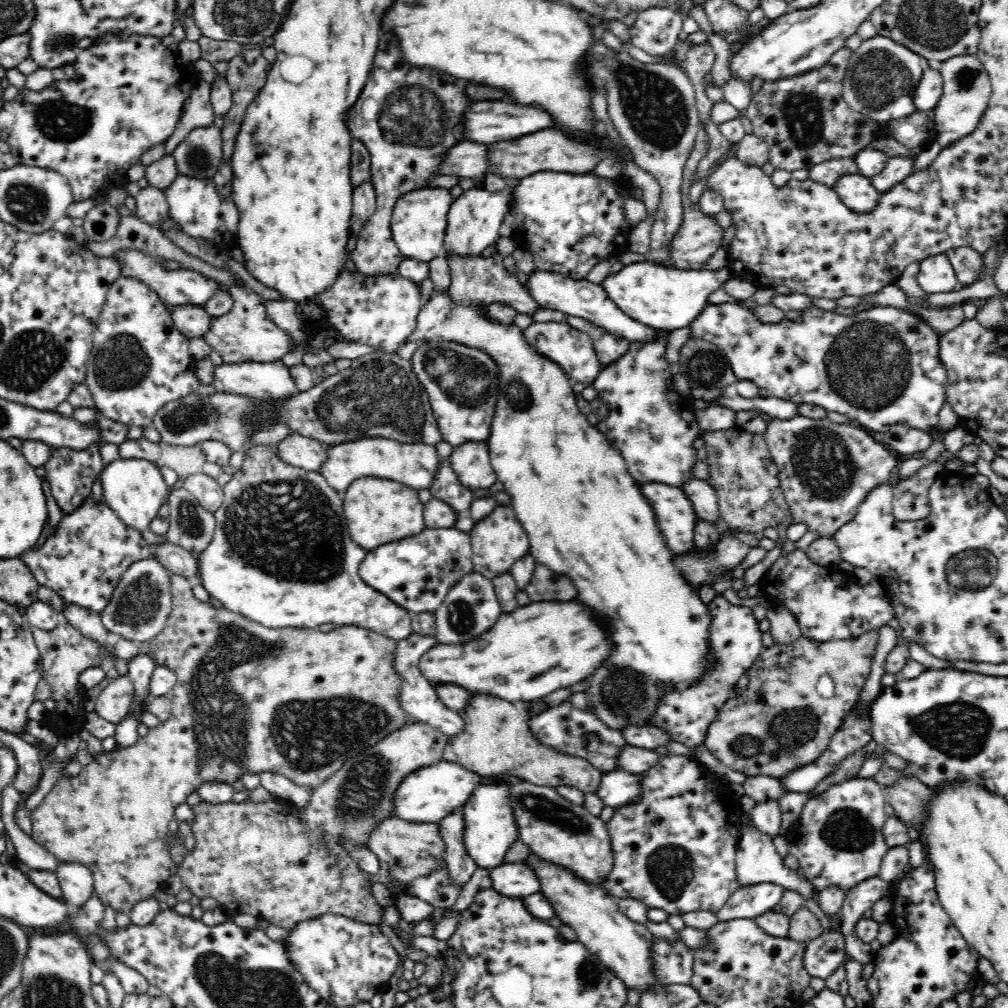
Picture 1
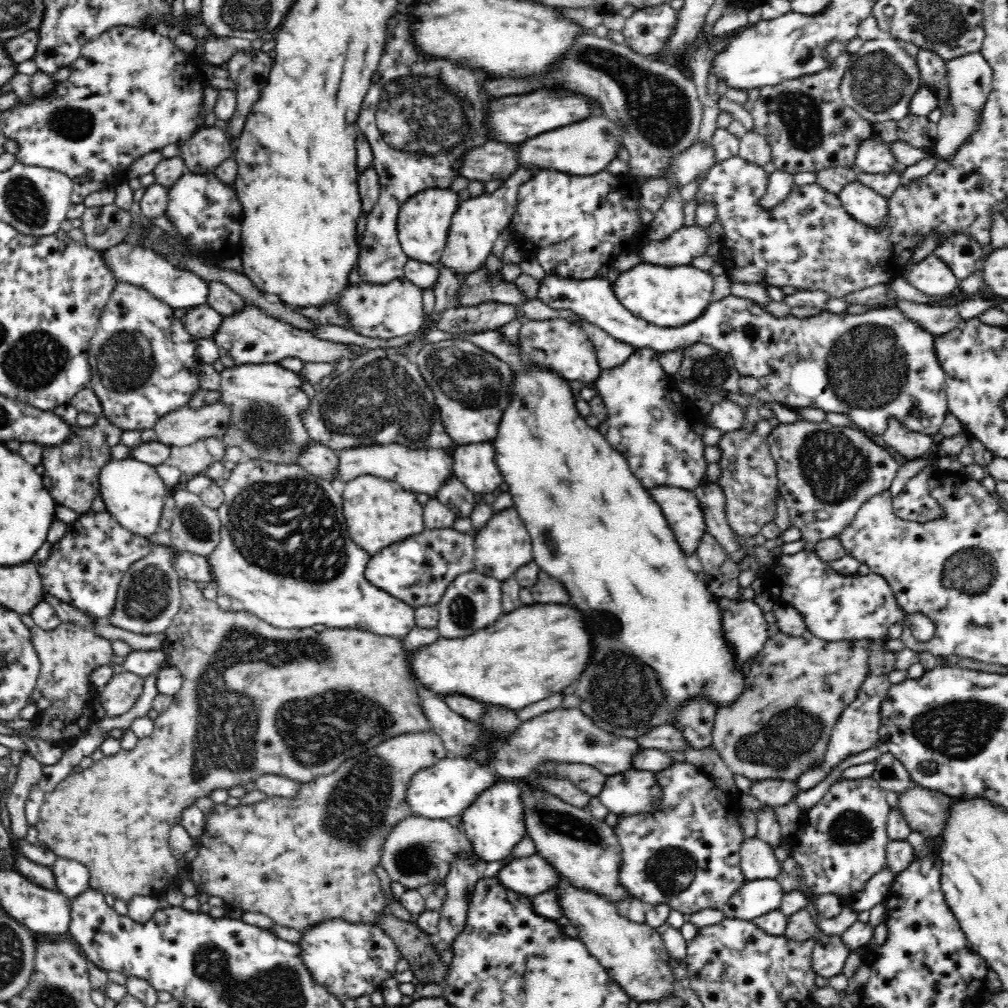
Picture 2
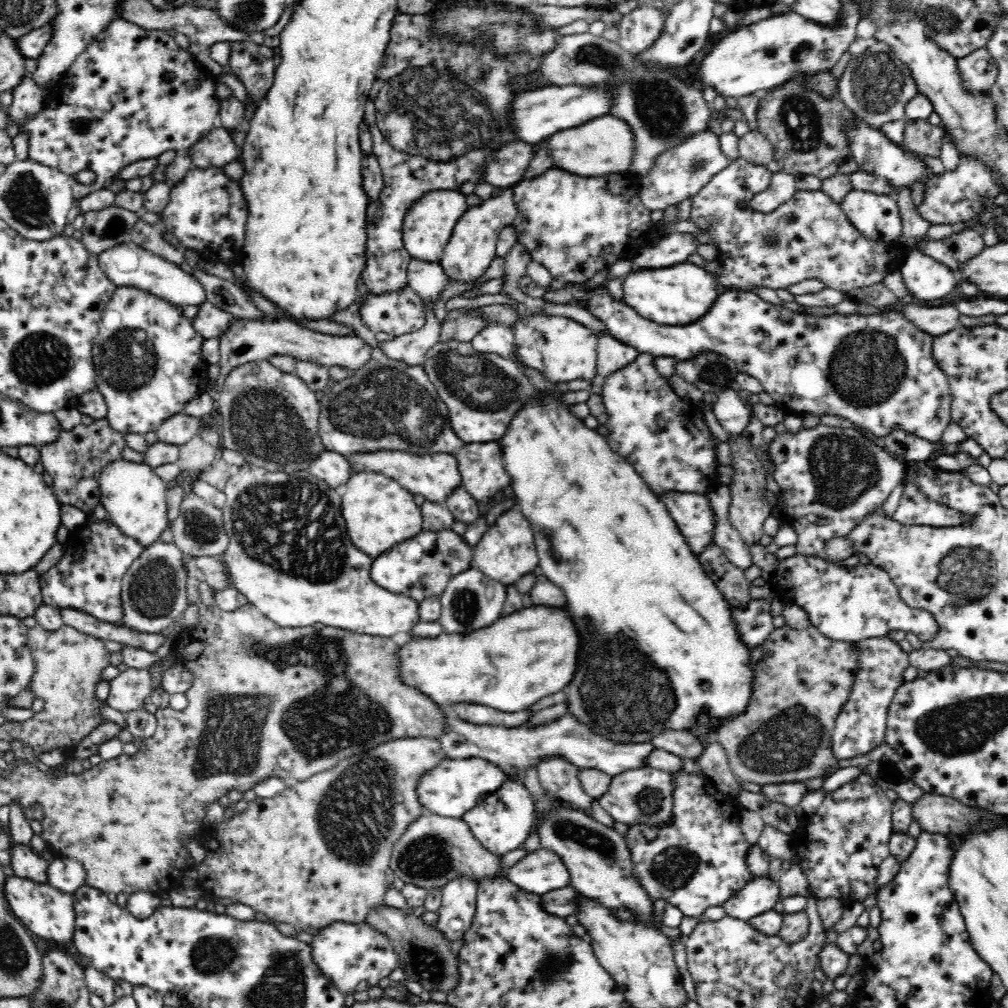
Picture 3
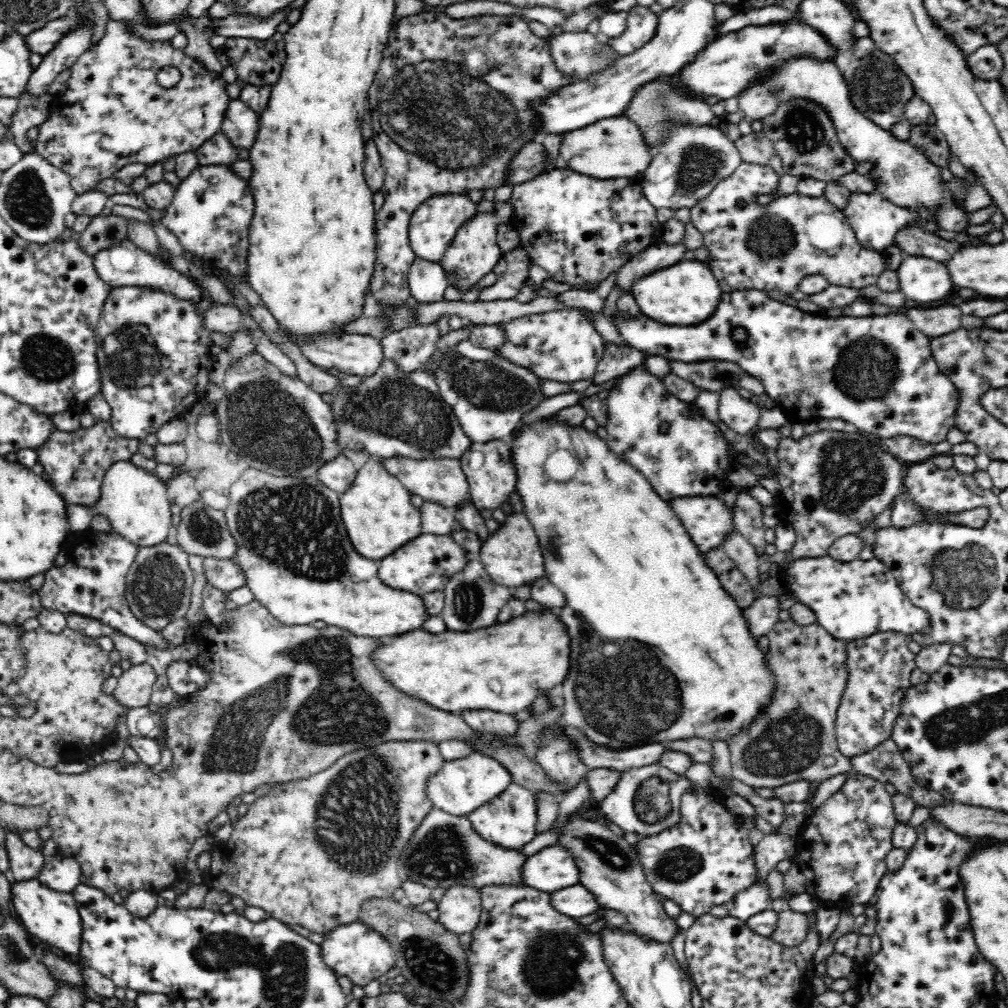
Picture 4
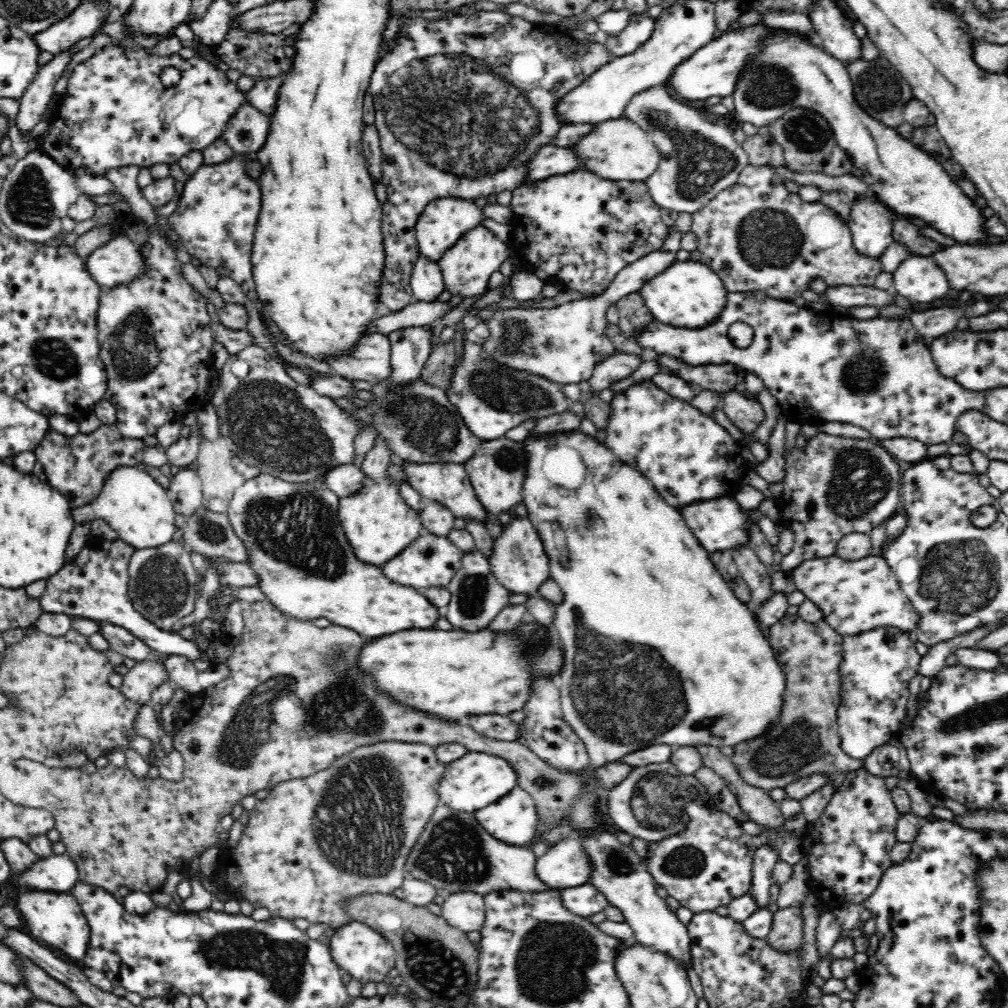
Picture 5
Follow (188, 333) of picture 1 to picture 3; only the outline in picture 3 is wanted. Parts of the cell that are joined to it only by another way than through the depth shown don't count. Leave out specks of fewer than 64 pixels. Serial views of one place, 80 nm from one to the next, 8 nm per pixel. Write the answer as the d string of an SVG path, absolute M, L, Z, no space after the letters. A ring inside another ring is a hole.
M204 301L198 306L197 314L192 320L192 327L205 339L214 338L220 336L224 330L228 330L233 318L228 312Z

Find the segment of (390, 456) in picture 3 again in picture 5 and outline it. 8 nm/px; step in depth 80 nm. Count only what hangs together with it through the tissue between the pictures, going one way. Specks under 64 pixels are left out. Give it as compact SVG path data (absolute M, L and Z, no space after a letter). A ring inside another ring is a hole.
M397 461L394 465L402 467L400 470L402 482L419 492L424 500L436 501L447 506L454 513L455 518L475 518L484 523L487 522L487 510L480 505L463 463L422 462L422 464L418 464L410 461Z

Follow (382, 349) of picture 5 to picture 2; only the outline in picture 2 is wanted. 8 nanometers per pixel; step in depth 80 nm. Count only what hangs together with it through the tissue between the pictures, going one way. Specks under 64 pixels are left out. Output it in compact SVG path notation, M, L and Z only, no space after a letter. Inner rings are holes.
M245 300L242 310L222 318L222 324L211 338L215 341L219 358L226 368L242 364L279 363L286 357L299 358L305 363L313 362L313 368L318 362L334 363L344 356L353 360L348 345L318 340L311 331L294 328L292 324L274 318L270 313Z

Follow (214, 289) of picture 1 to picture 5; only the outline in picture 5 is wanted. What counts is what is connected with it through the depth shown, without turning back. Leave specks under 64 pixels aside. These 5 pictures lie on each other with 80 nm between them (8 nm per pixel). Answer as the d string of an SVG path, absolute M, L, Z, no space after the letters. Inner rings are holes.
M121 234L90 254L87 269L100 286L113 289L143 277L149 268L140 248Z

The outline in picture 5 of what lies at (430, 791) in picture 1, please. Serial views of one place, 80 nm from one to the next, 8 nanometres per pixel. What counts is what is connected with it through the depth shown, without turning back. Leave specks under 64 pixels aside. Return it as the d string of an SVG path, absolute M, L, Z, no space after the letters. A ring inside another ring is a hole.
M468 751L462 758L445 764L444 774L436 784L436 793L439 804L452 810L473 813L496 802L516 785L516 771L506 759L484 752Z

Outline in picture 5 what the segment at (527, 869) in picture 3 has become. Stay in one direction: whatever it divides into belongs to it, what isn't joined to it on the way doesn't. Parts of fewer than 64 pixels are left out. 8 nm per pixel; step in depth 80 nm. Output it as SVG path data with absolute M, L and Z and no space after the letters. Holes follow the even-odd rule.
M574 835L543 848L536 857L534 873L548 889L562 890L588 883L592 866Z

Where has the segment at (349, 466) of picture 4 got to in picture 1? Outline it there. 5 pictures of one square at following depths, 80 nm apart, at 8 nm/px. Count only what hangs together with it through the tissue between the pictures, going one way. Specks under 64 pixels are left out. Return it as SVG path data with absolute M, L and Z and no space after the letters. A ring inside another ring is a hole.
M293 431L276 444L276 455L282 462L306 470L317 471L326 460L324 445L314 438Z

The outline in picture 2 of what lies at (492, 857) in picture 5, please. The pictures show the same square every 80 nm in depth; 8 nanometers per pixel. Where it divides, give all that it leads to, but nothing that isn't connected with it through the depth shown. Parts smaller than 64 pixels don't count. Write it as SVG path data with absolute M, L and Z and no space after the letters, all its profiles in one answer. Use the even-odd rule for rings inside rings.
M419 816L402 818L380 844L381 864L391 880L400 882L406 890L419 889L432 880L445 880L450 871L451 860L458 852L465 852L476 861L479 869L485 863L472 853L472 845L464 833L463 827L454 827L448 819L430 819Z

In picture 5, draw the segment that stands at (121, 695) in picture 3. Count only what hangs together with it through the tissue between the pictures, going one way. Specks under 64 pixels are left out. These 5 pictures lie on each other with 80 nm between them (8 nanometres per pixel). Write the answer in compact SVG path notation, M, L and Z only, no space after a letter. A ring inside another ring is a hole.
M147 659L138 662L126 674L122 675L122 684L118 689L126 699L142 706L150 704L152 691L164 680L169 680L169 678L163 664Z

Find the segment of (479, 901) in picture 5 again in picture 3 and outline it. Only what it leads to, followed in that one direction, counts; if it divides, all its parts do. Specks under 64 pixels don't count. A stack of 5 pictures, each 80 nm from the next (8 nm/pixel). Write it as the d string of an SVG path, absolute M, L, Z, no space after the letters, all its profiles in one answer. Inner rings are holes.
M456 876L442 889L441 906L438 909L436 928L448 939L448 942L462 939L466 930L472 926L476 912L476 894L478 880L469 876Z

